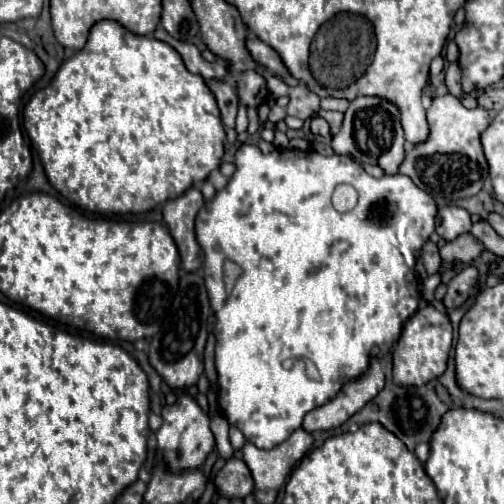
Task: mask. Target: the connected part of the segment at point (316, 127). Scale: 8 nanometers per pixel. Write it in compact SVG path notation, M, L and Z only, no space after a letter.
M312 118L312 134L314 136L322 136L322 138L330 138L330 126L328 126L328 122L324 120L324 118Z

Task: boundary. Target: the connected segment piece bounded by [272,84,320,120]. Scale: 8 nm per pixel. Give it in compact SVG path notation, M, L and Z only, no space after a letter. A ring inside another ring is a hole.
M280 84L278 90L272 90L272 96L290 96L290 104L286 108L288 116L306 120L318 112L320 98L314 92L310 92L304 84L298 84L296 88L288 88L288 86Z

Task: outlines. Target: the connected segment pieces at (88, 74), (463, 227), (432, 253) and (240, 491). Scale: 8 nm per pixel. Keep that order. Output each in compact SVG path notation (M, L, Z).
M102 20L94 24L86 46L60 66L58 74L54 76L48 88L32 96L32 100L24 108L24 128L32 144L36 144L36 150L40 154L40 160L50 184L74 206L82 208L84 212L92 212L100 216L142 214L156 208L158 204L164 204L168 198L178 198L180 194L184 194L184 190L188 190L188 186L204 182L210 176L210 172L218 170L224 156L224 140L226 140L226 130L220 120L220 110L216 106L216 98L212 98L212 90L208 88L206 80L188 72L180 54L166 42L160 42L152 36L134 36L132 32L128 32L118 22L112 22L112 20Z
M440 208L438 210L438 226L436 226L436 232L452 242L456 240L460 234L466 234L470 232L472 228L472 222L470 222L470 214L462 208Z
M426 242L422 248L422 262L426 266L428 274L436 274L440 270L440 254L438 254L438 246L434 242Z
M236 458L226 460L224 468L216 474L214 484L218 494L228 500L246 498L248 494L252 494L252 488L254 488L248 466L244 464L244 460L236 460Z

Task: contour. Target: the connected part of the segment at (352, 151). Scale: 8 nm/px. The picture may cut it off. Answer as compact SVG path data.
M360 96L352 100L344 114L342 130L332 138L332 150L342 156L352 156L358 162L380 166L386 174L398 174L398 166L404 160L404 132L398 108L376 96Z

